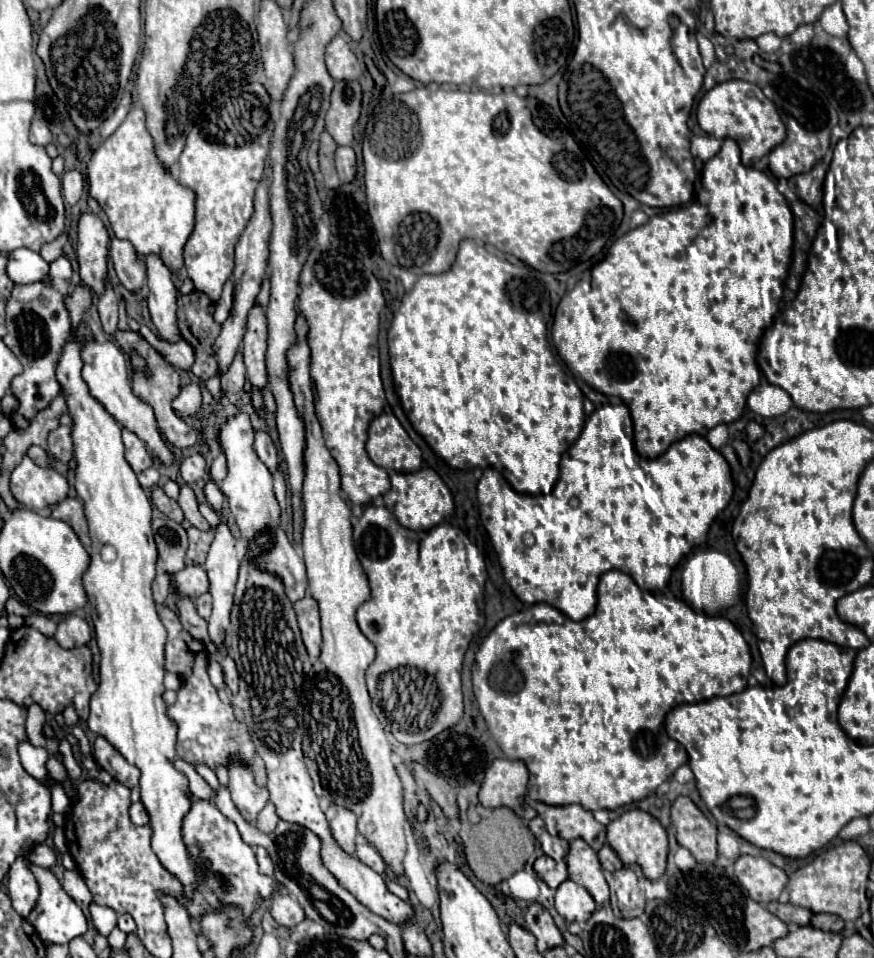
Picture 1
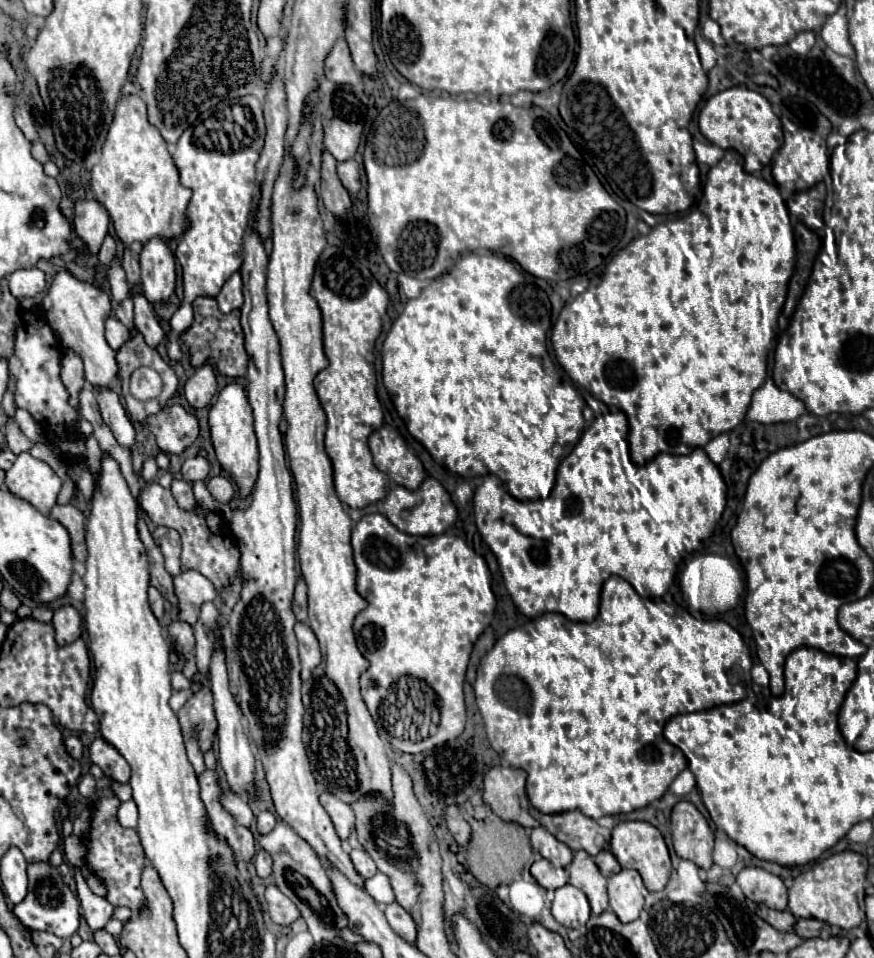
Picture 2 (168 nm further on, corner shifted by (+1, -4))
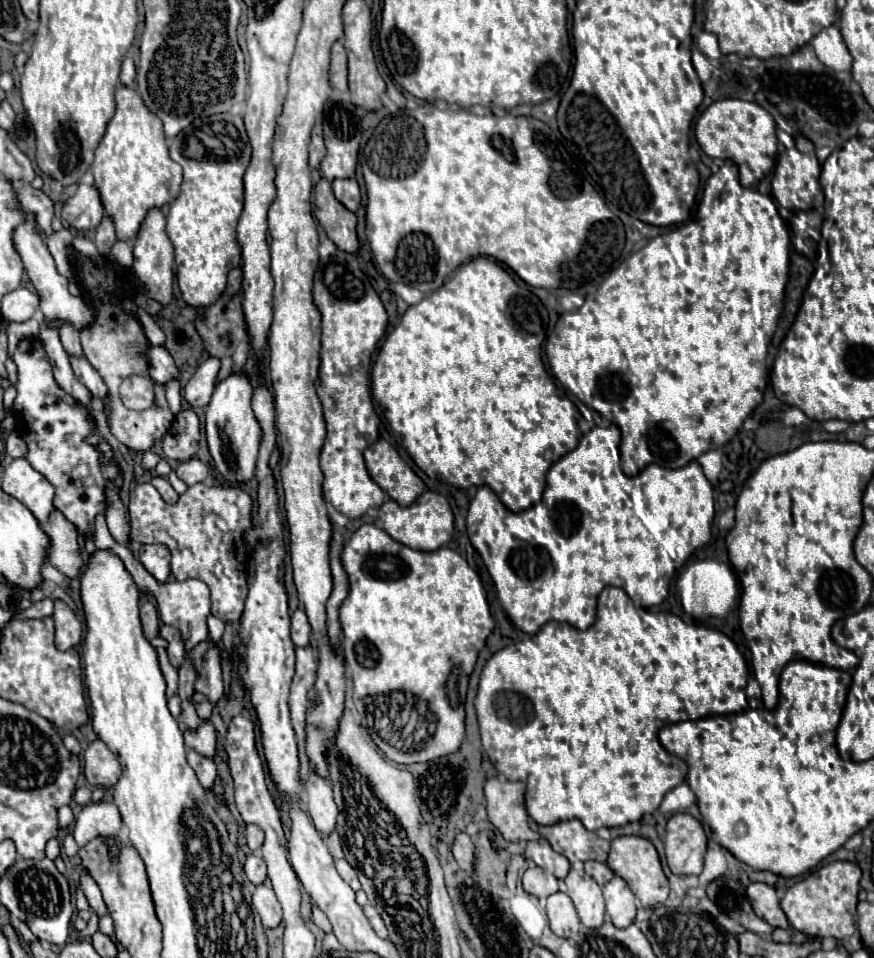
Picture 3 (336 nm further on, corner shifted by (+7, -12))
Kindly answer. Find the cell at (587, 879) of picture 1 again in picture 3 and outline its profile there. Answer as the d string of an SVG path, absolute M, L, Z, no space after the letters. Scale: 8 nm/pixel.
M575 863L565 877L567 895L571 897L581 923L589 929L599 929L605 921L605 903L601 895L601 885L597 885L585 871L581 863Z

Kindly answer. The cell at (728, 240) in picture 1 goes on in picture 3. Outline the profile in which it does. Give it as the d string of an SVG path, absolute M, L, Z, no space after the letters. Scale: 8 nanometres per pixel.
M725 161L725 165L715 173L715 175L711 175L709 177L709 181L705 183L705 191L703 191L703 199L701 199L701 203L699 203L699 209L697 209L697 219L693 221L693 223L687 223L687 225L681 225L681 227L677 227L677 229L673 229L671 233L665 233L665 235L659 235L659 237L655 237L655 239L651 239L651 241L647 241L647 245L643 247L643 249L639 249L637 253L633 253L629 259L625 259L621 265L613 268L605 277L605 281L602 281L601 287L593 293L593 295L587 295L587 299L585 299L585 305L581 307L581 309L577 309L577 311L571 311L571 313L563 313L563 331L561 331L561 317L559 317L559 321L557 321L557 325L555 325L555 329L553 329L553 333L549 335L549 339L546 340L546 355L547 359L549 359L549 367L551 367L551 371L553 371L553 375L557 377L557 381L565 387L565 389L569 389L569 392L575 395L578 399L581 399L587 407L591 407L591 409L595 409L597 413L601 413L605 419L609 419L611 421L611 413L613 413L613 421L619 425L619 429L621 429L621 443L620 443L620 455L621 455L621 467L625 475L627 473L632 475L636 471L636 465L639 469L645 469L647 465L651 465L651 463L655 463L655 465L661 465L661 467L667 467L667 469L679 469L679 467L683 467L683 465L687 465L689 461L693 461L693 459L697 459L699 455L703 455L705 451L709 451L709 449L719 449L719 447L723 447L737 431L739 431L739 427L743 425L743 421L753 413L753 409L763 401L764 392L767 387L766 383L766 357L769 347L769 341L771 341L771 337L773 337L773 331L776 330L779 317L783 311L783 295L785 295L785 289L787 282L789 280L790 275L790 247L791 247L791 239L790 239L790 231L788 225L785 220L779 215L778 208L770 195L761 194L755 188L747 188L743 187L741 183L739 183L739 173L737 173L737 165L733 163L733 161Z

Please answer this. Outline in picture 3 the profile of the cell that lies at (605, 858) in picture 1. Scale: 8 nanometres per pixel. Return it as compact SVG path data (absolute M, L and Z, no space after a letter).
M585 861L585 873L589 873L599 885L605 885L615 877L615 873L605 863L599 861Z

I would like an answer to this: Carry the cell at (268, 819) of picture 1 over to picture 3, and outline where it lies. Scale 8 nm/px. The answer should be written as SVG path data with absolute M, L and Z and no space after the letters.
M247 825L245 837L247 837L247 845L251 847L251 851L257 851L257 849L261 849L261 845L263 845L263 839L265 839L263 831L261 831L257 825Z

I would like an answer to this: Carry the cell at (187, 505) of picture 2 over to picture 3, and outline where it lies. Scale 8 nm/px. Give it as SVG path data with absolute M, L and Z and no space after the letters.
M157 475L157 477L151 479L151 483L153 483L153 487L159 491L159 495L161 495L167 503L175 503L175 501L177 501L179 495L177 495L177 491L171 487L171 483L169 483L165 477L159 477L159 475Z

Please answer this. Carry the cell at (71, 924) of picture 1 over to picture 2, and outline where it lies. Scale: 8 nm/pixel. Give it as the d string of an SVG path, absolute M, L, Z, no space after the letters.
M31 863L27 867L29 873L29 893L19 903L13 913L19 917L19 921L31 929L31 931L47 931L61 939L69 939L79 929L79 901L71 893L71 889L63 883L59 869L51 867L49 863Z

